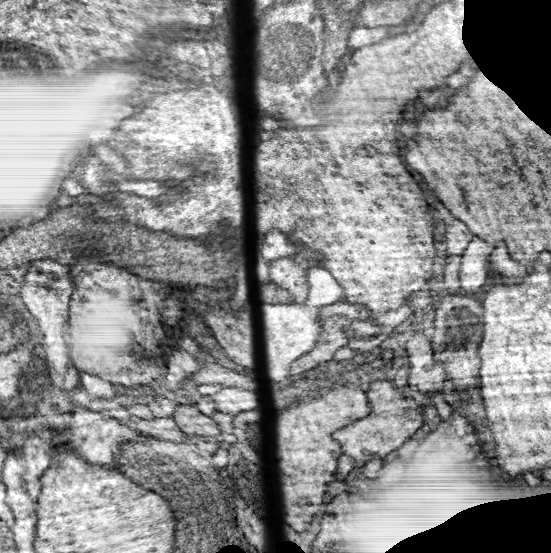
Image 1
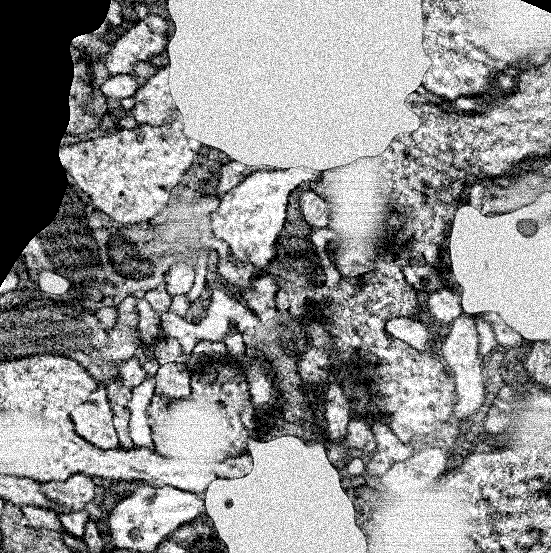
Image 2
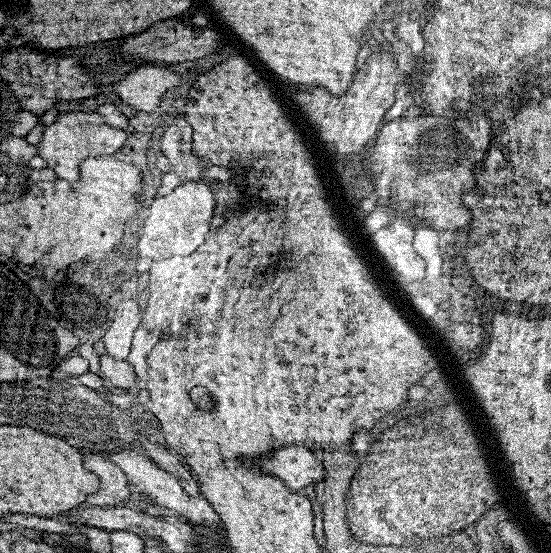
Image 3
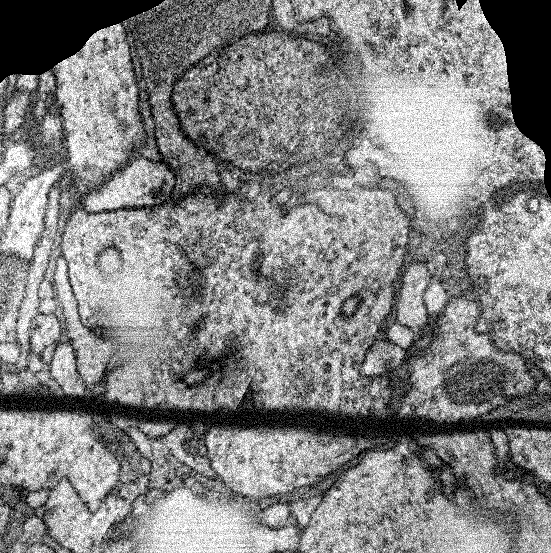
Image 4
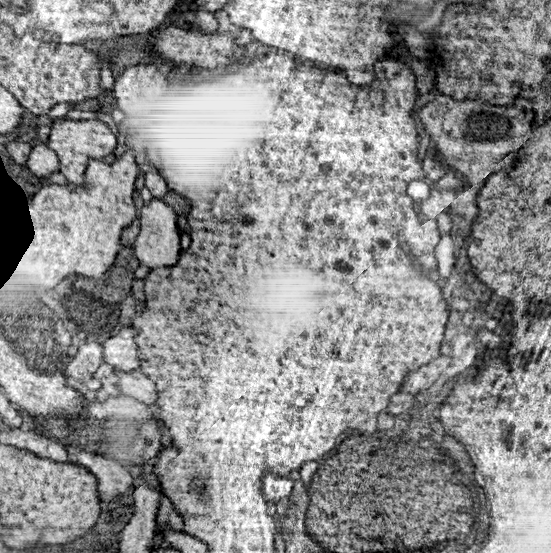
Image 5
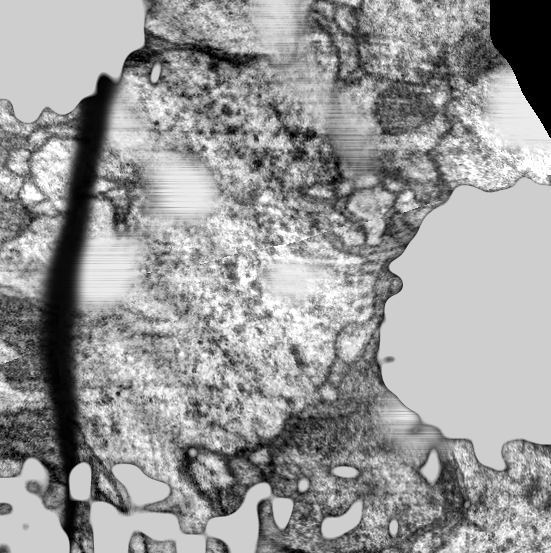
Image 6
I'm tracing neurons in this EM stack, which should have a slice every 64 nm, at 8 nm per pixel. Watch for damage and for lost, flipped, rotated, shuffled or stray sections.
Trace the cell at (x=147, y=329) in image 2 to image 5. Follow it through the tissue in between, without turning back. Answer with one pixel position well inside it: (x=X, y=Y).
(x=132, y=385)

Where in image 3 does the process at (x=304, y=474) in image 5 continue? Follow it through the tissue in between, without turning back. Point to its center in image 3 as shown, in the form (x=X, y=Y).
(x=359, y=446)

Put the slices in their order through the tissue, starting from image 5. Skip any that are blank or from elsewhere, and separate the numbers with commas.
5, 6, 3, 4, 1, 2

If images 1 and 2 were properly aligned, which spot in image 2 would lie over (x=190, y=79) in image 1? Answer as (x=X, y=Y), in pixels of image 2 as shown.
(x=467, y=413)

